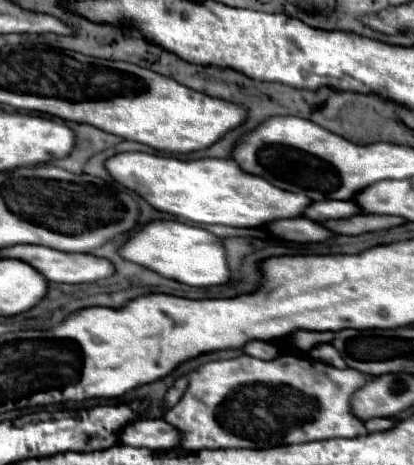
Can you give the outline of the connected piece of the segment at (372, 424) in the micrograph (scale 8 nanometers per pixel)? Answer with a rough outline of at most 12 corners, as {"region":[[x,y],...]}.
{"region":[[395,418],[367,420],[369,432],[385,432],[397,424]]}

